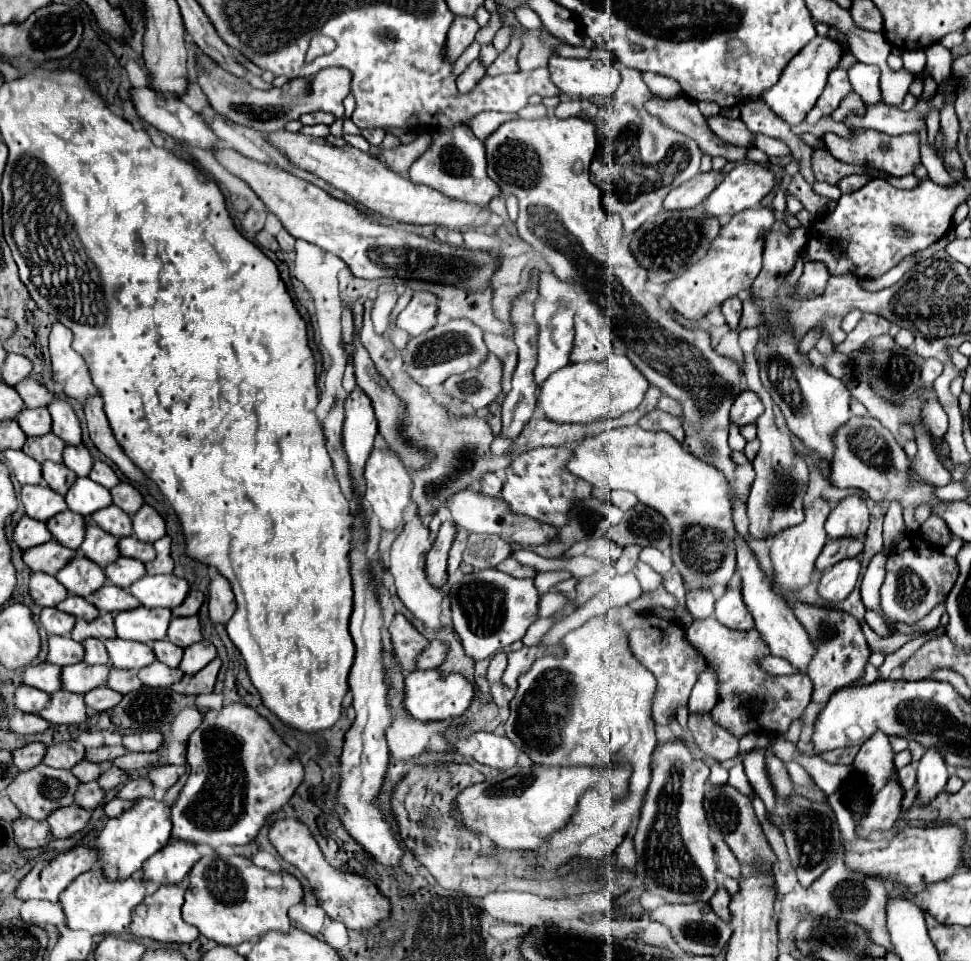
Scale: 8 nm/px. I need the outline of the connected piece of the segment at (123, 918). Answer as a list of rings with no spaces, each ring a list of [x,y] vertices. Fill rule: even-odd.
[[[93,868],[89,872],[83,872],[67,890],[59,896],[61,908],[65,912],[65,924],[71,930],[87,930],[91,934],[99,936],[119,936],[123,934],[131,924],[131,910],[145,898],[145,884],[143,880],[119,880],[109,882],[103,878],[101,870]]]

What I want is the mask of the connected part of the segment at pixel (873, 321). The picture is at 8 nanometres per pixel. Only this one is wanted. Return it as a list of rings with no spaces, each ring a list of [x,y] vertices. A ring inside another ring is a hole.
[[[863,314],[863,318],[857,324],[857,328],[853,332],[849,332],[847,338],[845,338],[845,342],[841,342],[839,346],[835,346],[835,350],[841,352],[841,354],[845,354],[845,356],[849,356],[851,352],[859,350],[867,340],[871,340],[875,336],[887,334],[889,326],[891,324],[887,322],[887,318],[879,318],[875,314]]]

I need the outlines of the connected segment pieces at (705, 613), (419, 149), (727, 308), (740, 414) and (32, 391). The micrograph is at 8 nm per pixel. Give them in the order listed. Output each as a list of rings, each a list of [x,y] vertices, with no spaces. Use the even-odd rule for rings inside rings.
[[[687,590],[687,608],[693,618],[709,618],[715,610],[715,596],[711,590]]]
[[[419,134],[417,140],[411,142],[411,144],[399,146],[395,150],[385,150],[383,160],[391,170],[405,172],[405,170],[409,170],[411,162],[415,162],[415,158],[419,158],[419,154],[423,154],[429,146],[431,146],[431,136],[429,134]]]
[[[729,298],[727,302],[723,302],[723,316],[725,316],[725,322],[729,324],[731,330],[737,330],[739,326],[739,320],[741,320],[741,300],[739,298]]]
[[[743,390],[743,394],[739,394],[739,398],[735,398],[735,402],[731,406],[731,420],[737,426],[751,424],[757,420],[759,414],[763,414],[763,410],[765,410],[765,406],[763,406],[761,398],[757,396],[757,392]]]
[[[25,378],[23,382],[19,382],[15,386],[15,390],[19,392],[19,396],[23,398],[27,408],[41,408],[41,406],[49,406],[55,400],[55,394],[51,394],[43,384],[35,382],[33,378]]]

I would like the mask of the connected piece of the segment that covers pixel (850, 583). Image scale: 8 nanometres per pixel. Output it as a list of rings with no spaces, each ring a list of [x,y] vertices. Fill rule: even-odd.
[[[847,558],[843,562],[839,562],[837,566],[823,572],[819,586],[817,586],[817,594],[827,604],[835,604],[835,602],[845,600],[857,584],[859,570],[861,570],[861,562],[857,558]]]

